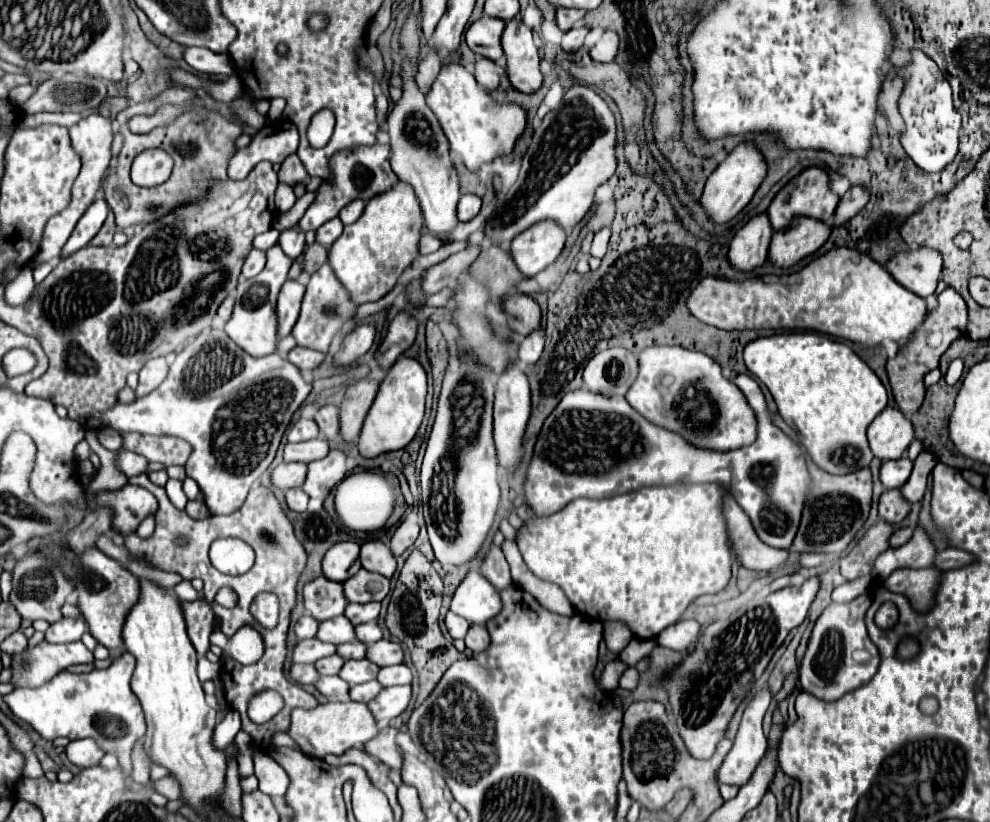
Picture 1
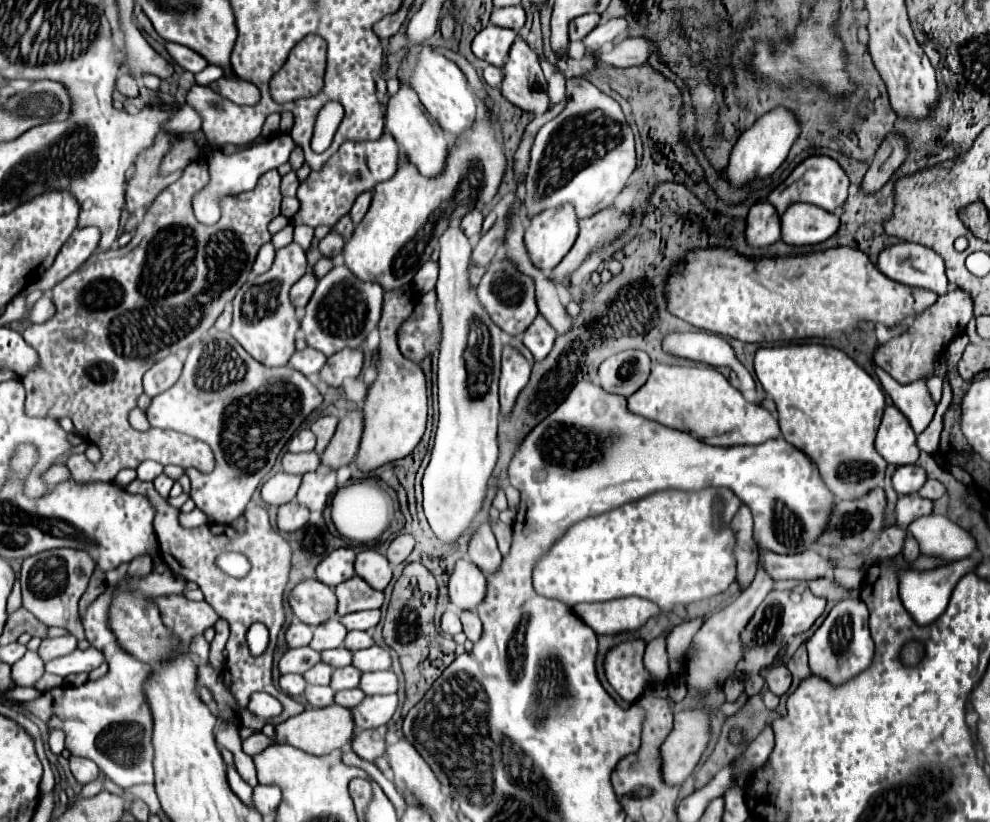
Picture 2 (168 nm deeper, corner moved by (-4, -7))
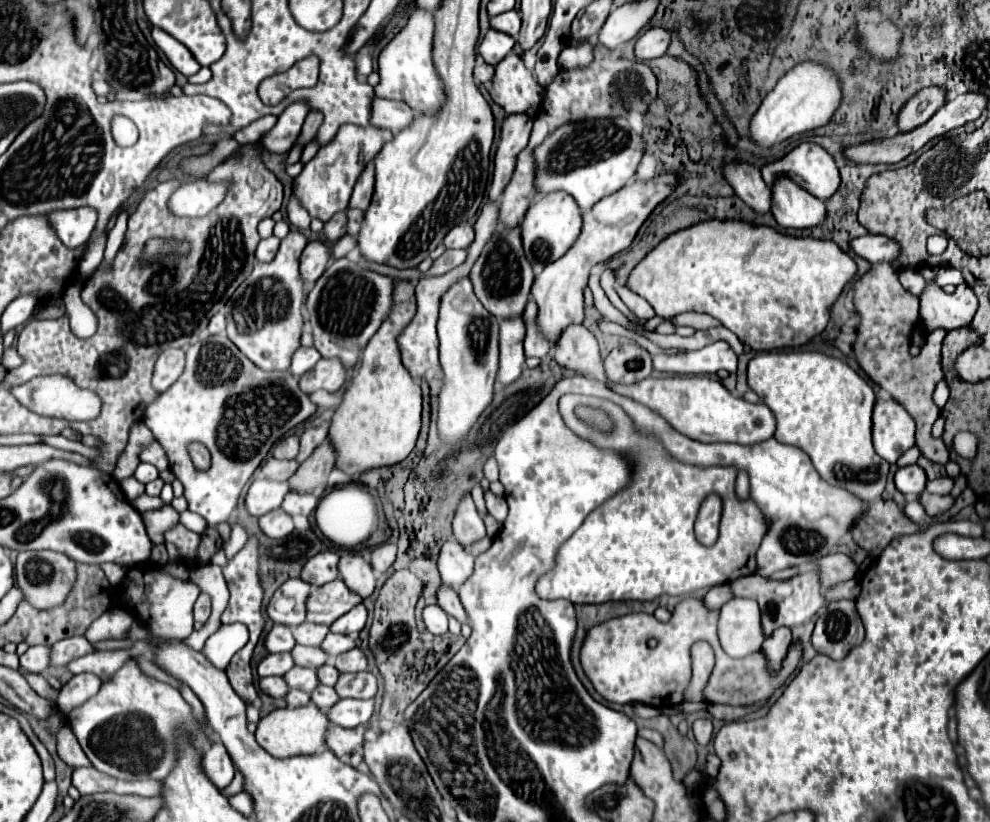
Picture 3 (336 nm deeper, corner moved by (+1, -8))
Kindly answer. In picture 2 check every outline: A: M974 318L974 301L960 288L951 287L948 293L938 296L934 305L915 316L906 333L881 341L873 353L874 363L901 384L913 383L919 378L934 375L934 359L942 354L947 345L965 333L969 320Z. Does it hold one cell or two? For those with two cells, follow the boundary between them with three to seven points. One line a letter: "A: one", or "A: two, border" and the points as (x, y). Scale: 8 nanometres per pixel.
A: one

